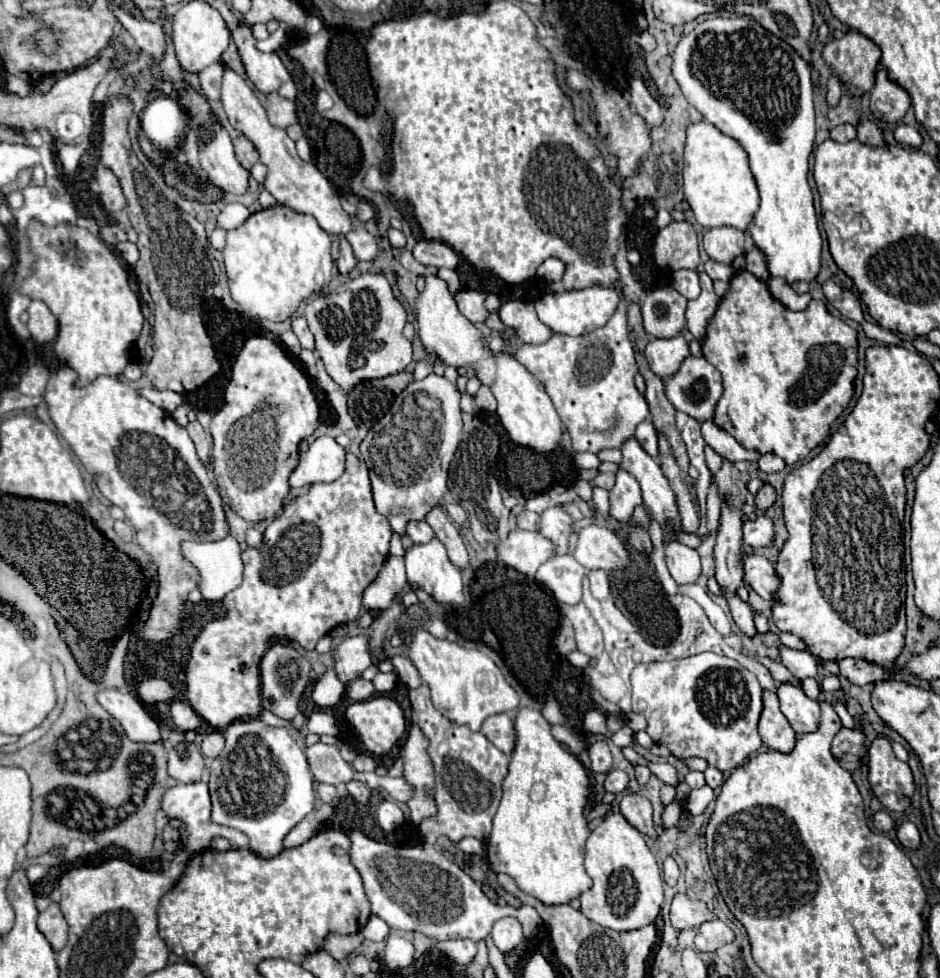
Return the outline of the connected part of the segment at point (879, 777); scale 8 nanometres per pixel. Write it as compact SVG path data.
M884 736L872 740L868 748L868 782L884 808L904 812L914 796L914 778L906 762L898 760L892 742Z

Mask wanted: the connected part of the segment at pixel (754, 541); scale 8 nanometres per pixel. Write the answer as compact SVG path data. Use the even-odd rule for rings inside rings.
M758 516L756 520L746 520L742 524L742 540L750 548L760 548L760 546L770 546L774 538L774 526L768 516Z

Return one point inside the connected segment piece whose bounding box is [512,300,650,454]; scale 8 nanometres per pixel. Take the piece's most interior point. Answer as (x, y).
(590, 378)

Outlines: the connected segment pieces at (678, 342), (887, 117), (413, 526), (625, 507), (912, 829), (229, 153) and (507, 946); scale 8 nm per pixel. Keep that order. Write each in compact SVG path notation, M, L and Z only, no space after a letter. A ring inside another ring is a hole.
M682 334L674 338L652 338L646 346L646 360L660 378L674 374L688 354L688 342Z
M880 68L876 72L876 84L870 92L870 110L872 110L872 114L880 122L896 124L904 118L908 108L910 108L910 94L900 84L890 80L890 76L884 68ZM878 102L888 104L890 110L888 112L878 112Z
M424 520L422 522L408 522L406 524L406 534L412 538L412 542L428 542L434 536L432 528Z
M618 470L616 484L610 490L610 514L620 522L628 522L638 504L642 504L642 496L636 478L626 470Z
M902 822L900 824L900 828L898 828L898 842L904 848L910 848L910 850L920 848L922 838L920 838L920 832L918 832L918 828L916 828L914 822Z
M216 126L214 138L200 148L200 164L210 174L212 184L230 194L246 194L250 172L234 158L230 136L224 128Z
M500 918L492 928L492 940L500 952L508 952L524 942L522 924L516 918Z

